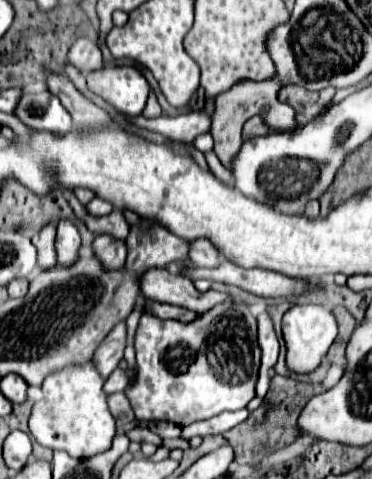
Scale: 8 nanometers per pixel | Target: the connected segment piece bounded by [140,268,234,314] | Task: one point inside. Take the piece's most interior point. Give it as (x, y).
(158, 284)

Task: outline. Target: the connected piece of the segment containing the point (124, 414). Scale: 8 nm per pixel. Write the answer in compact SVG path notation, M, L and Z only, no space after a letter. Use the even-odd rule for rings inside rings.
M124 392L110 394L108 396L108 406L110 406L110 412L116 418L116 424L118 426L124 426L124 424L128 424L128 422L134 420L134 410L132 410L130 400L126 398Z

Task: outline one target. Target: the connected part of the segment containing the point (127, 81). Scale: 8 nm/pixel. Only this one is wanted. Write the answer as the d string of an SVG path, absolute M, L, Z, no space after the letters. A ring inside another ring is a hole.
M104 66L88 72L86 82L90 92L128 116L140 116L146 106L150 86L134 66Z

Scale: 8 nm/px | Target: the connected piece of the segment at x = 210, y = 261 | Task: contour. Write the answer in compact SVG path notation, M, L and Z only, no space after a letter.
M206 238L190 240L188 242L188 260L194 266L208 266L208 268L212 268L212 266L218 264L218 250Z

